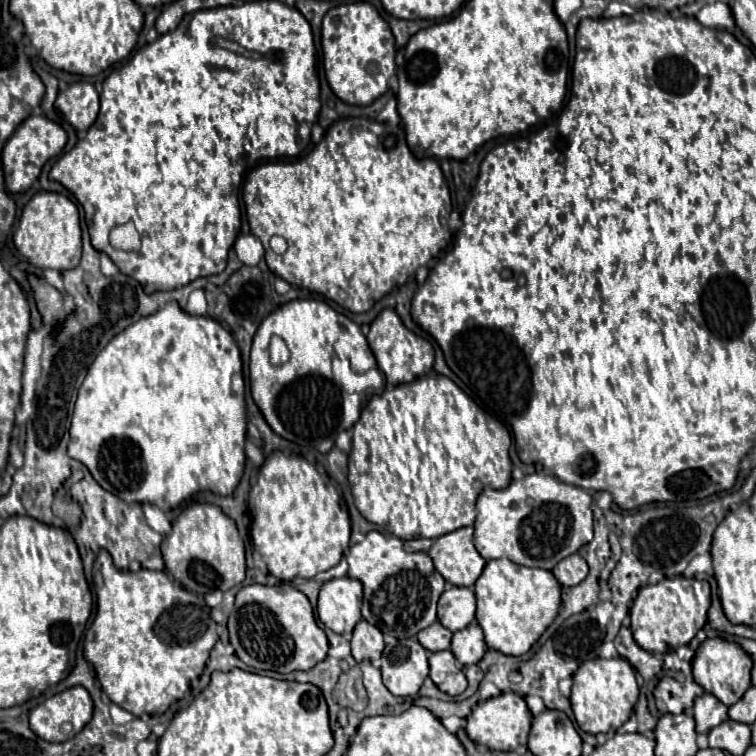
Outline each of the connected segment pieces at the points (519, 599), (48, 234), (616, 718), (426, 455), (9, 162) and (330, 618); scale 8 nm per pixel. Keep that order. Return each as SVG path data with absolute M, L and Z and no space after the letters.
M492 559L486 563L482 575L478 577L474 585L476 593L476 621L484 631L486 645L490 649L496 649L504 655L524 655L546 631L546 627L556 619L558 609L560 609L560 583L556 577L546 571L546 569L534 569L534 567L524 567L516 565L510 559Z
M40 191L24 207L18 227L12 235L12 241L22 257L26 257L38 269L56 269L66 271L74 269L80 263L82 255L82 237L80 237L80 215L78 207L64 195Z
M622 657L614 659L592 659L580 663L576 673L572 675L572 711L576 717L576 723L586 733L610 733L616 731L620 725L628 721L632 715L632 709L638 699L638 683L636 683L636 671L628 661Z
M426 375L412 383L396 385L382 395L374 395L352 429L348 481L354 503L370 523L384 527L392 535L400 535L402 541L442 537L474 523L476 499L486 487L504 489L510 485L512 463L508 449L511 444L512 436L506 425L482 411L448 377Z
M38 115L38 117L28 117L18 129L16 133L8 139L8 143L4 145L2 151L2 165L4 165L4 177L6 177L6 189L10 193L22 193L26 189L30 189L30 185L38 179L44 163L50 157L56 157L62 153L66 145L66 133L64 129L54 123L48 121L48 117Z
M340 577L322 585L318 595L318 619L334 633L350 633L362 619L362 585L356 579Z

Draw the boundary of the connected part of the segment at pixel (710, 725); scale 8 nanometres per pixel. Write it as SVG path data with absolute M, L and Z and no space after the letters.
M710 693L694 699L692 717L696 721L696 733L710 733L716 725L728 719L728 707Z

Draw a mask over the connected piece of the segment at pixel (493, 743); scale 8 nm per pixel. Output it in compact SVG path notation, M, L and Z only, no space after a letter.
M502 693L498 697L486 699L484 703L478 703L466 717L468 737L474 743L486 745L488 749L494 751L514 751L518 745L526 745L530 725L532 725L532 713L526 707L526 701L516 693Z

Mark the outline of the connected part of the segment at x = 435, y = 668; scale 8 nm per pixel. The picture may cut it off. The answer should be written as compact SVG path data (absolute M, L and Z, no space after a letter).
M436 651L428 655L430 663L430 679L434 685L448 693L448 695L460 695L466 689L466 675L464 671L456 665L456 657L452 651Z

